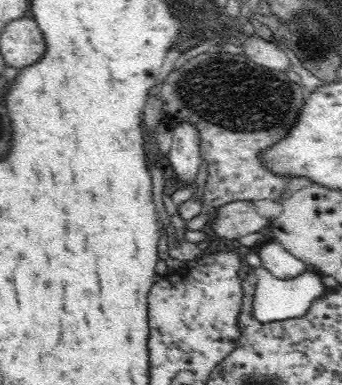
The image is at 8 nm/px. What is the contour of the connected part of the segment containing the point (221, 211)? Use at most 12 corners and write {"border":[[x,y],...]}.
{"border":[[233,200],[217,209],[211,227],[238,239],[266,226],[254,202]]}

